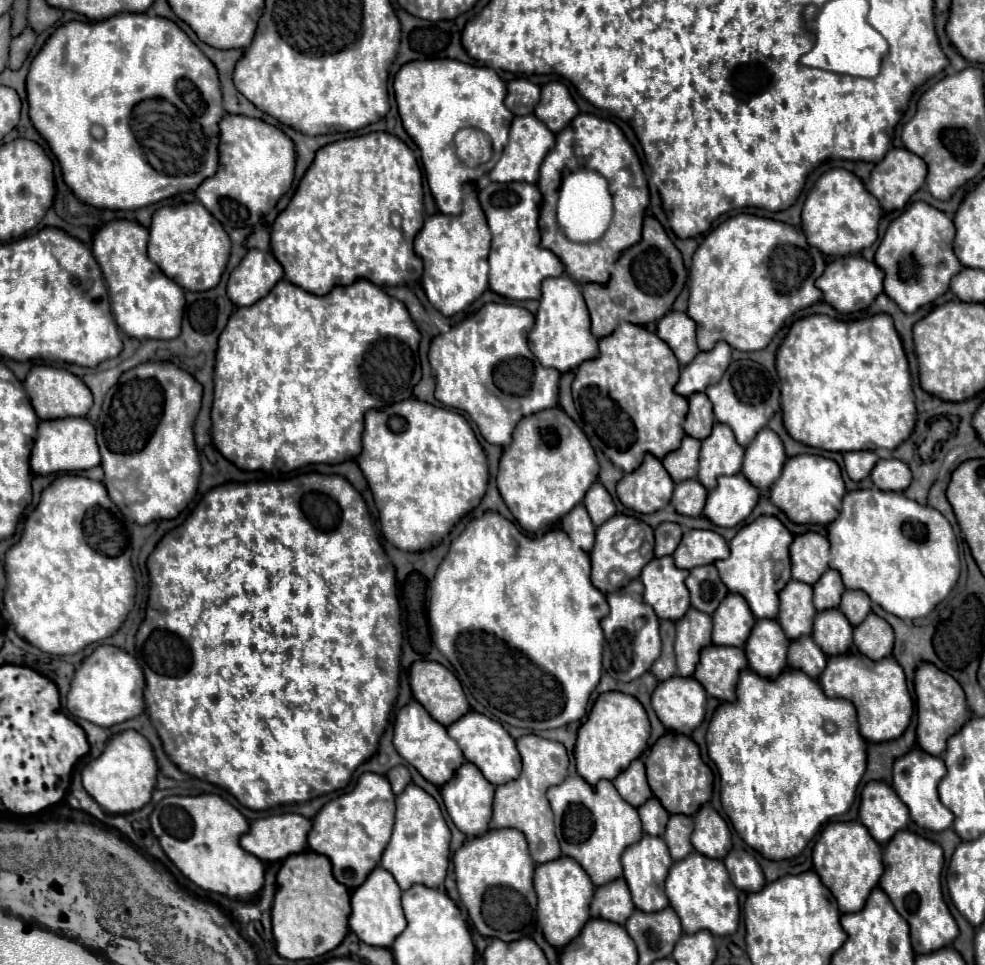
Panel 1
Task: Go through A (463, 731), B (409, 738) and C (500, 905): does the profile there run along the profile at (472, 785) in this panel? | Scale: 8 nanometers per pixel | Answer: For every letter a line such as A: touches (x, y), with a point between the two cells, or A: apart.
A: touches (481, 772)
B: touches (452, 776)
C: touches (479, 834)

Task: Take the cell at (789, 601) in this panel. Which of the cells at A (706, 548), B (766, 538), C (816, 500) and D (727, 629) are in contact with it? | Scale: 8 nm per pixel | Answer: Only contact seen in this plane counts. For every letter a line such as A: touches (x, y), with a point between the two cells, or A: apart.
A: apart
B: touches (778, 597)
C: apart
D: apart

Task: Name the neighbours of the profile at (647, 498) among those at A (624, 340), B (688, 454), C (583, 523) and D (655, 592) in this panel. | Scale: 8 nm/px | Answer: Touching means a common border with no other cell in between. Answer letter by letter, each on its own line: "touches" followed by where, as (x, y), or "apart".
A: touches (642, 460)
B: touches (667, 472)
C: apart
D: apart

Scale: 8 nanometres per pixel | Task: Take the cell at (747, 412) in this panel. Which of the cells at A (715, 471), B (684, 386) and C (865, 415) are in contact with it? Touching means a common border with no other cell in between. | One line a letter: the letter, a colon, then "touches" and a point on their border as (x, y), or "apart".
A: touches (732, 431)
B: touches (721, 376)
C: touches (780, 395)

